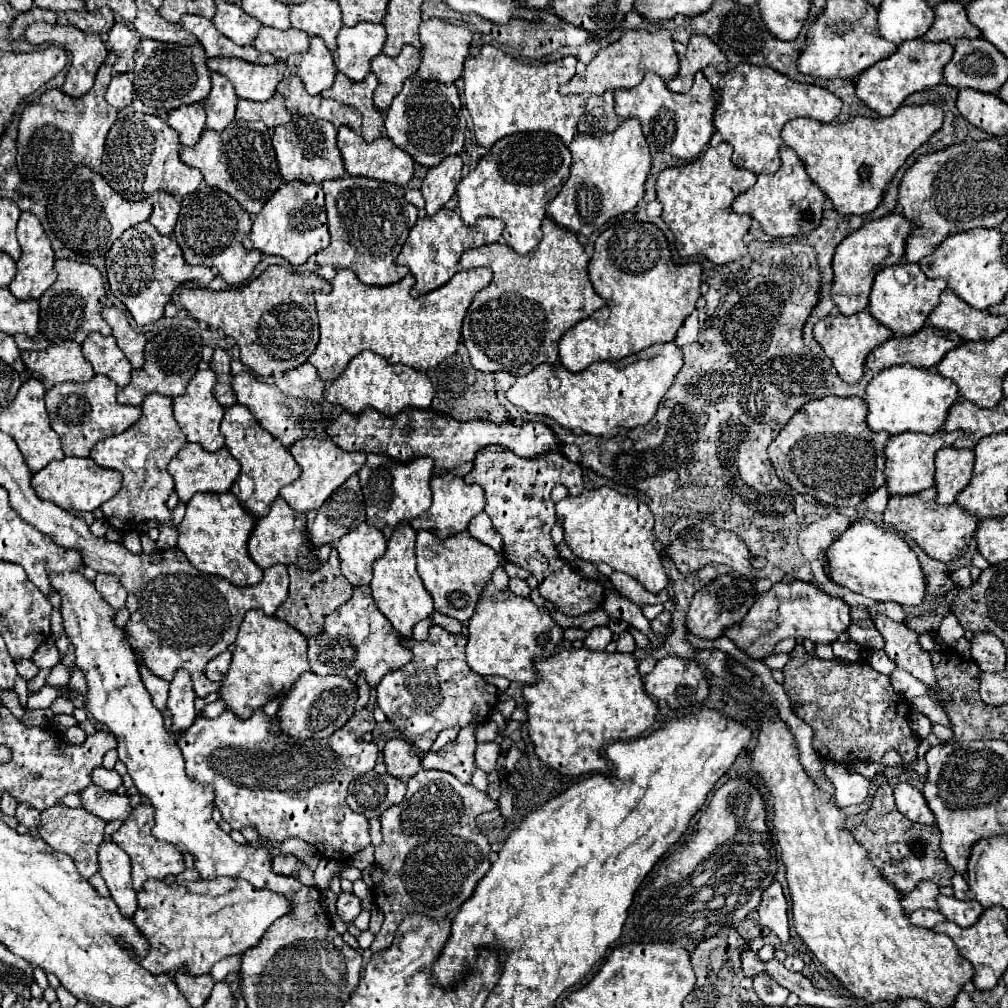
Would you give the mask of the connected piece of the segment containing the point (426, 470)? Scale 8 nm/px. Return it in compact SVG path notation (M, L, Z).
M368 455L364 467L360 469L360 485L366 499L366 523L378 527L388 539L394 527L402 521L410 523L420 513L424 513L432 503L430 493L430 477L432 477L432 459L418 457L412 461L394 461L384 455Z

